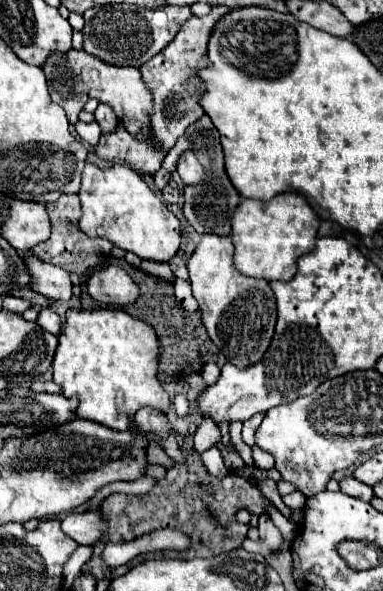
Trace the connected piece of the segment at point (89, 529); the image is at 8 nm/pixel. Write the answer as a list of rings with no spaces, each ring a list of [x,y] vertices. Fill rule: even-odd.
[[[101,511],[69,513],[61,521],[61,527],[79,545],[93,545],[105,535],[105,519],[101,519]]]

